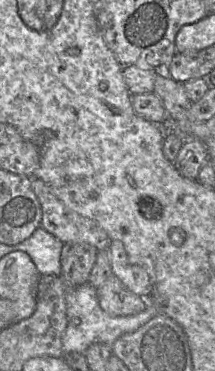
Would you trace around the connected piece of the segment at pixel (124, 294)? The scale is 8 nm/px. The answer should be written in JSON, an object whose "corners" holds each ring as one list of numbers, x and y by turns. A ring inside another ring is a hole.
{"corners":[[115,275,96,287,101,309,109,316,132,316,143,312,148,301,131,292]]}

